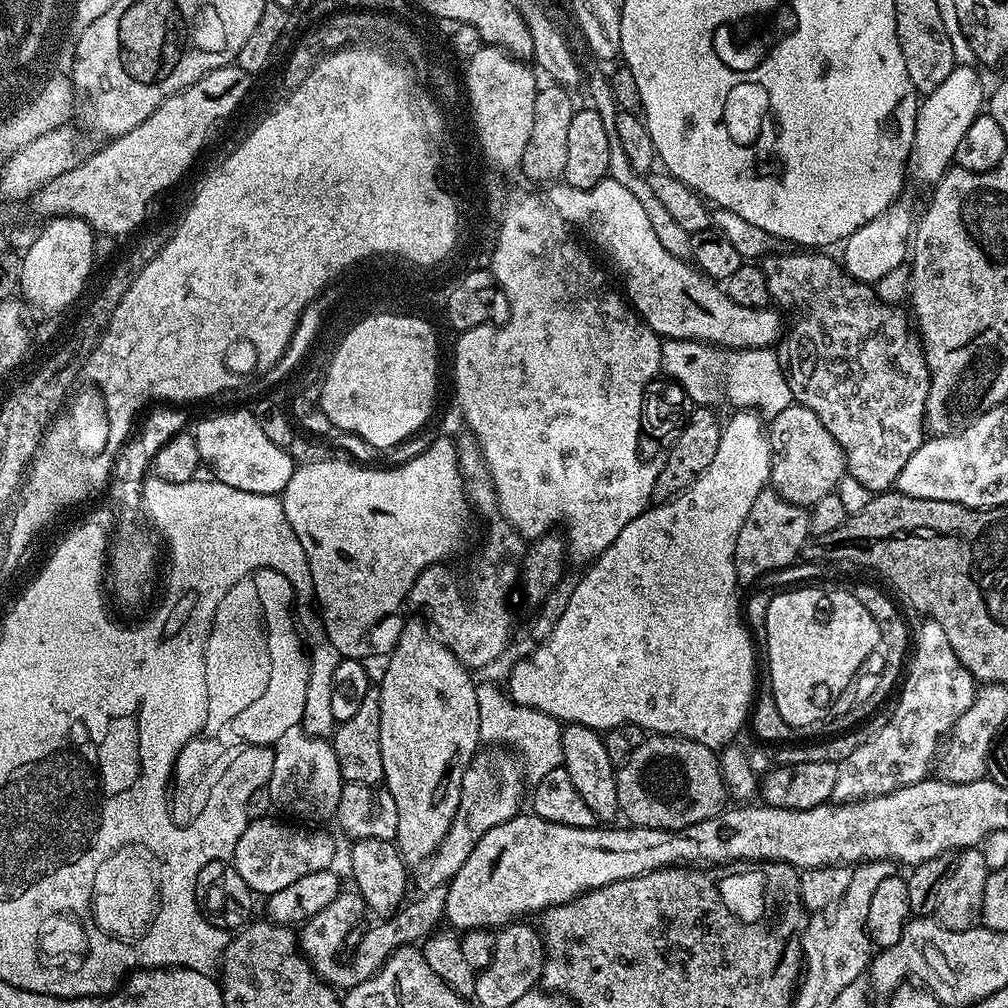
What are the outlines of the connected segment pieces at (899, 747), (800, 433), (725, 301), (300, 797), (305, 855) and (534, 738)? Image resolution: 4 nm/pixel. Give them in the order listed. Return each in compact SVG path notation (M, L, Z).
M925 619L923 623L920 633L917 636L915 633L914 636L914 651L911 653L902 687L899 689L899 692L901 691L900 701L897 702L896 709L891 709L886 726L882 726L882 730L874 734L871 742L858 746L854 754L850 754L836 765L838 782L834 782L833 801L855 802L869 796L884 796L888 792L905 788L925 779L929 775L930 765L938 755L942 741L952 731L958 718L962 718L962 714L966 714L966 710L972 705L977 690L973 676L964 669L962 662L958 662L942 626L938 626L938 622L930 619Z
M793 403L786 410L782 410L777 416L771 417L766 428L768 445L772 451L772 465L770 466L770 488L777 492L782 499L791 504L796 504L805 510L811 509L818 498L826 498L826 494L836 491L836 486L846 474L844 451L830 438L830 430L818 422L818 414L810 410L804 404Z
M605 178L602 182L595 184L593 188L571 188L566 183L556 182L548 190L546 200L554 211L567 220L569 225L581 224L582 227L588 228L589 234L608 251L609 258L616 263L617 270L624 275L625 285L623 284L623 287L626 289L627 299L636 309L640 319L651 326L657 336L669 340L699 340L702 344L719 346L725 350L772 348L775 340L781 339L781 313L779 311L773 310L771 307L738 306L738 302L731 300L717 281L704 275L687 259L670 254L670 250L665 250L650 226L650 218L646 218L646 210L642 210L642 202L638 202L638 198L634 198L634 194L630 194L630 190L626 190L626 186Z
M297 726L286 730L282 738L277 740L274 745L273 769L266 785L270 790L270 798L277 809L281 808L284 812L289 812L292 817L300 822L312 822L308 820L329 820L331 821L336 815L338 798L342 781L340 771L338 770L338 760L334 754L331 743L325 737L311 736L304 731L303 727Z
M272 819L249 820L230 859L238 874L242 874L246 886L250 886L253 893L264 892L265 897L286 890L286 886L298 882L298 878L306 878L306 874L332 868L332 859L336 856L336 840L330 833L311 832L308 829L311 827L283 824Z
M481 681L476 685L475 697L478 698L479 736L484 744L507 744L517 754L521 773L525 781L535 786L552 769L563 765L561 723L545 712L535 708L521 708L503 697L503 689Z

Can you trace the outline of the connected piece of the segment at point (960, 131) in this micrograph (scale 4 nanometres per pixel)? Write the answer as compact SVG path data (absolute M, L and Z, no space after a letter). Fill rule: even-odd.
M957 66L950 78L938 86L938 90L927 93L916 109L916 133L910 157L910 176L916 180L935 182L953 167L958 142L966 138L970 126L981 115L986 104L986 87L980 81L977 69L972 66Z

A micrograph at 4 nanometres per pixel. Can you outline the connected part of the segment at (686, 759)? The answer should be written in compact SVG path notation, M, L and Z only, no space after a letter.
M652 734L645 738L616 768L616 789L620 812L628 819L625 821L641 828L689 828L717 815L726 801L719 755L685 736Z

